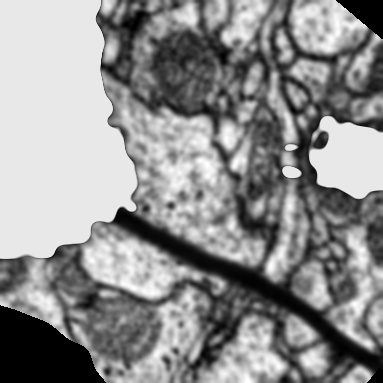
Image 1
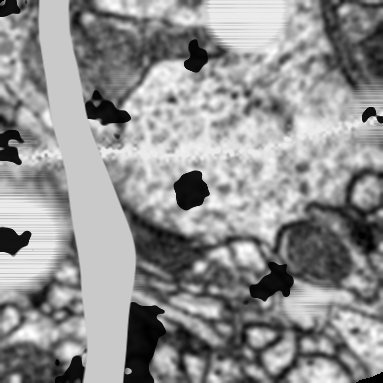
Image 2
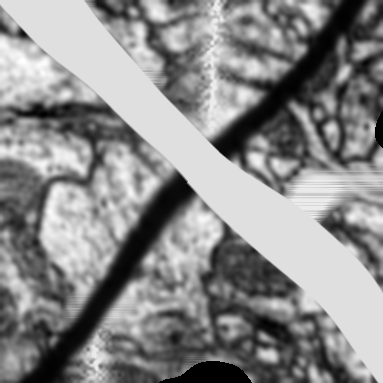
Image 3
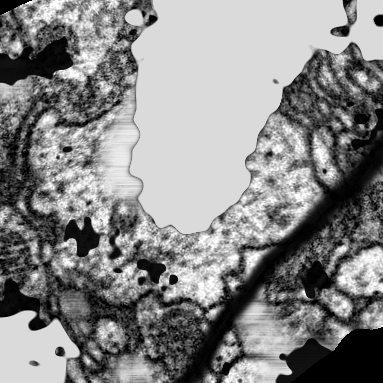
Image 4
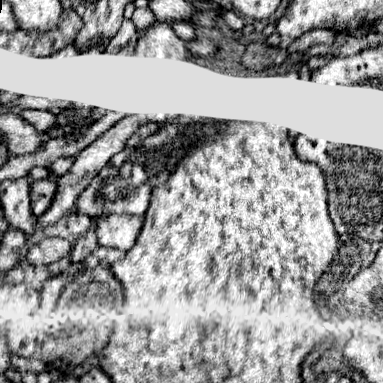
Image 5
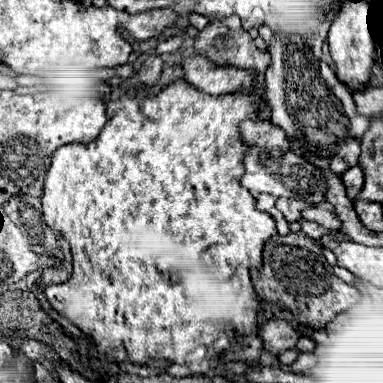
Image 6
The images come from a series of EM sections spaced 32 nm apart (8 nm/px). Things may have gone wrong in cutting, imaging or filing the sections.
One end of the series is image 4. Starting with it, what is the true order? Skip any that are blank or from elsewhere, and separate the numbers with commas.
4, 6, 3, 1, 5, 2

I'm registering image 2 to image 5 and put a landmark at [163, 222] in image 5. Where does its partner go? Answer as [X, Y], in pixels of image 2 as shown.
[224, 223]

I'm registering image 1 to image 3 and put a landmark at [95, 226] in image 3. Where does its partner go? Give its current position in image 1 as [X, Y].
[156, 258]

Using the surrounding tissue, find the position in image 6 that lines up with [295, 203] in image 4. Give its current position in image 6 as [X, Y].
[220, 127]

